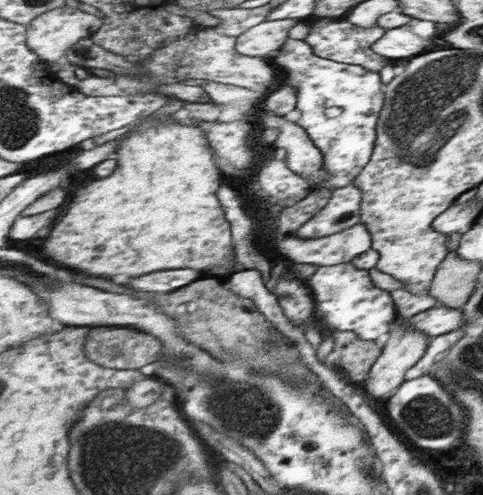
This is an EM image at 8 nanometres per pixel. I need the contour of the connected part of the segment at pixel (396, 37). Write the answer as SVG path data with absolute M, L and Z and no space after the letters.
M406 23L402 27L385 29L384 35L372 43L371 48L389 60L413 58L429 49L422 37L414 34Z

